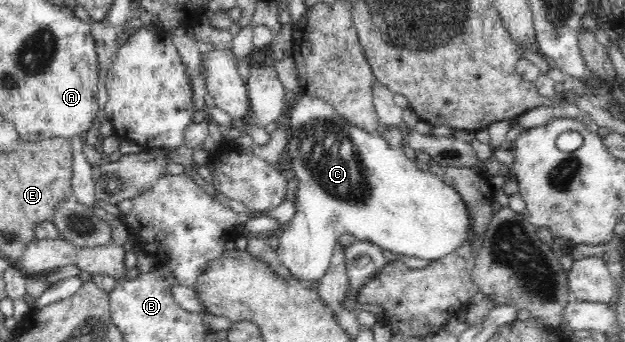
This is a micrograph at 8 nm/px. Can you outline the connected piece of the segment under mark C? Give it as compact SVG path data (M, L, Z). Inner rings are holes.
M302 92L299 95L300 98L297 99L294 106L286 112L286 123L290 127L290 140L286 148L285 157L289 163L290 176L294 176L299 183L297 200L294 204L296 212L295 216L290 220L289 226L282 230L278 247L276 248L277 259L280 260L284 268L290 270L295 279L304 284L311 284L312 281L318 281L319 284L326 269L329 267L334 245L339 242L342 235L352 235L356 239L376 244L377 247L383 248L383 250L391 250L398 255L403 254L404 256L415 258L420 264L428 260L443 259L444 256L458 250L459 247L462 247L464 243L471 239L471 230L474 228L474 222L471 220L471 213L468 212L463 198L460 197L460 194L454 188L451 188L449 184L446 184L438 176L417 168L416 162L409 160L402 148L395 149L390 147L388 141L381 137L380 132L367 133L365 130L349 123L343 116L338 115L324 100L306 96Z

